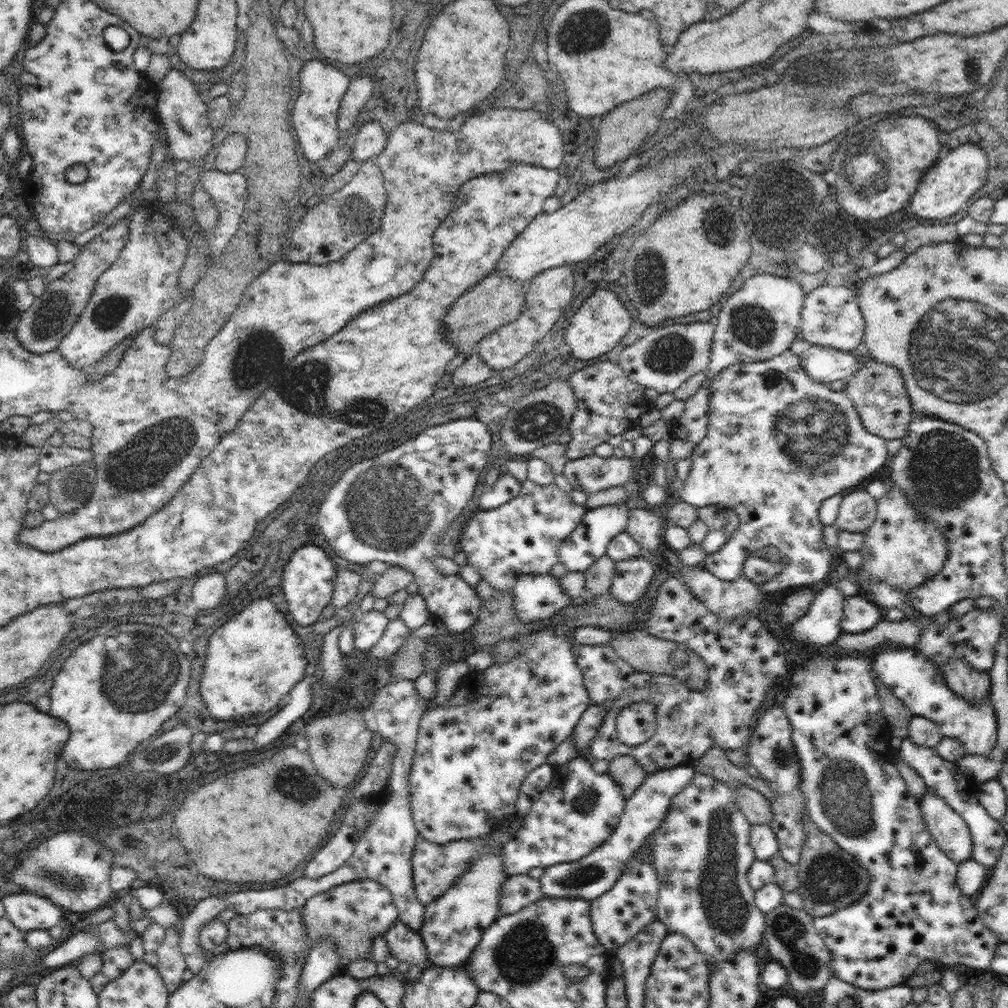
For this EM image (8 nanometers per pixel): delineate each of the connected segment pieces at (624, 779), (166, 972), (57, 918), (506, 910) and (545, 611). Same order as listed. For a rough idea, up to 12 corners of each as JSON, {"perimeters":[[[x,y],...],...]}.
{"perimeters":[[[618,755],[608,773],[629,799],[644,782],[636,757]],[[166,928],[155,950],[168,992],[184,983],[187,969],[177,928]],[[26,892],[4,897],[6,916],[26,934],[65,920],[62,907]],[[528,873],[509,876],[500,890],[500,915],[544,896]],[[554,577],[516,579],[520,621],[558,616],[568,602]]]}

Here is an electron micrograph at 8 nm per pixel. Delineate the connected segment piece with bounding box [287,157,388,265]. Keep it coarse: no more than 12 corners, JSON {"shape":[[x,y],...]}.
{"shape":[[376,158],[293,226],[287,258],[328,265],[374,235],[387,204]]}

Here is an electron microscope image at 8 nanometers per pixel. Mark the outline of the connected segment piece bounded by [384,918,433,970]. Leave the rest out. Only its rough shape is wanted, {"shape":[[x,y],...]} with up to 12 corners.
{"shape":[[399,918],[384,933],[400,961],[432,965],[419,931]]}

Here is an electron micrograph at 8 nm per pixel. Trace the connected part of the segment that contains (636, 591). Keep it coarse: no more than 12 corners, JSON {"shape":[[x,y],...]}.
{"shape":[[642,556],[616,561],[611,586],[624,603],[648,590],[653,563]]}

